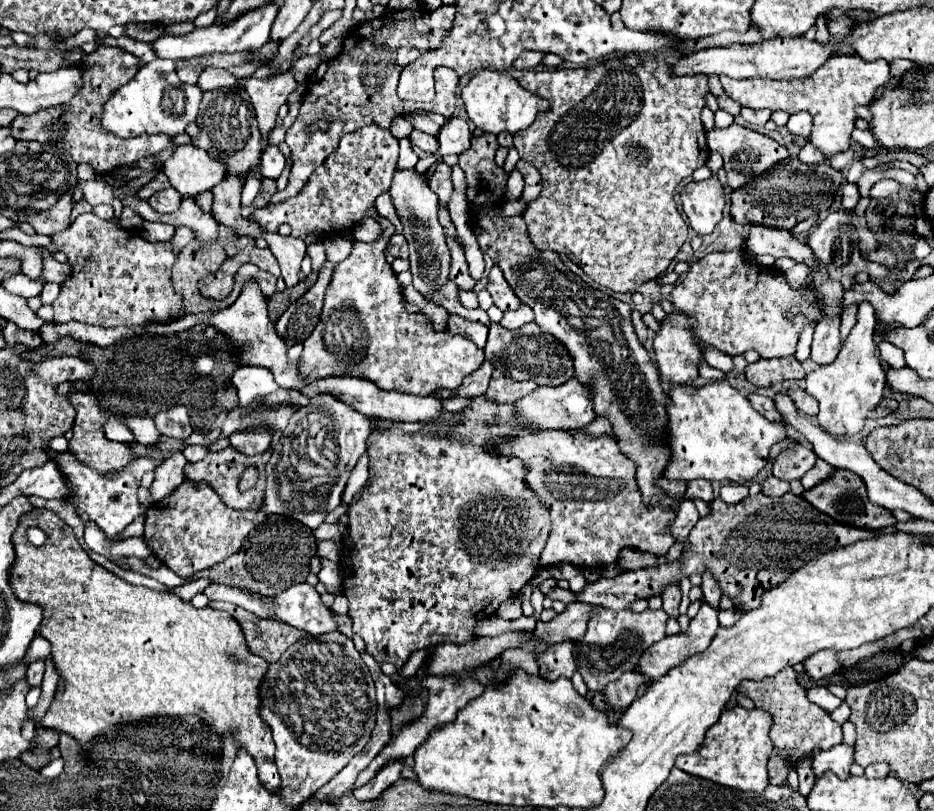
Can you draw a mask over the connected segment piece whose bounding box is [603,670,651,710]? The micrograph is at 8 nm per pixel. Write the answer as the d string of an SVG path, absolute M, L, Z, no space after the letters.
M627 672L623 674L619 680L611 682L603 694L605 694L605 700L613 706L613 708L621 708L625 710L635 698L637 698L637 690L639 686L643 684L649 684L651 680L647 680L647 676L643 676L641 672Z

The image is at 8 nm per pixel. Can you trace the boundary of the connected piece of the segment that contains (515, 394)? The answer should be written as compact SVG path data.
M495 370L495 376L491 376L491 382L489 382L485 396L489 400L495 400L497 404L513 404L519 398L533 392L535 388L539 388L539 384L535 384L533 380L517 382L517 380L511 380L511 378L507 378L506 375Z

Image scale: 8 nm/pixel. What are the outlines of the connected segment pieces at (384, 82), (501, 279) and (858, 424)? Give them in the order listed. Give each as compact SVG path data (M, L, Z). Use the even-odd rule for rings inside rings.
M441 4L437 10L423 10L411 8L411 10L397 10L385 14L385 18L367 20L353 28L353 32L345 38L343 52L335 62L321 62L309 80L307 96L301 102L299 116L293 122L293 126L287 130L285 142L291 148L293 168L289 176L289 184L285 190L275 192L271 196L271 204L283 202L287 198L293 198L313 170L325 162L325 158L339 146L341 136L359 130L361 126L367 126L371 122L387 128L393 120L393 116L399 114L411 114L417 110L425 112L437 112L445 118L453 116L455 110L455 88L457 88L457 74L453 70L440 66L435 69L435 97L433 101L426 103L407 102L397 96L397 80L409 62L419 58L429 48L439 48L443 36L451 28L451 22L455 18L455 6L453 4ZM327 118L329 128L327 130L311 130L311 126L317 124L317 120Z
M497 264L491 268L491 278L487 282L487 290L493 296L495 306L501 310L515 310L521 304L519 298L511 292L511 286L507 284L507 280Z
M861 304L857 312L857 324L847 336L839 356L833 364L821 366L807 374L807 392L819 402L819 426L835 438L851 438L865 428L869 414L875 410L885 388L885 370L881 360L875 356L875 310L871 304Z

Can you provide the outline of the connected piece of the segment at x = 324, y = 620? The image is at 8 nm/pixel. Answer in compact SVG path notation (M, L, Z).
M307 582L305 584L295 584L291 588L287 588L285 592L281 592L279 596L275 598L267 598L267 596L261 596L261 594L253 594L253 592L247 592L247 590L241 590L241 588L235 588L235 586L225 586L225 584L209 584L203 594L209 598L209 600L225 600L225 602L233 602L253 614L257 614L259 618L275 618L279 622L287 622L291 624L293 628L299 628L299 630L305 630L309 634L325 634L325 632L333 632L337 628L335 620L333 620L333 614L331 610L321 602L321 596L319 592L309 586Z

